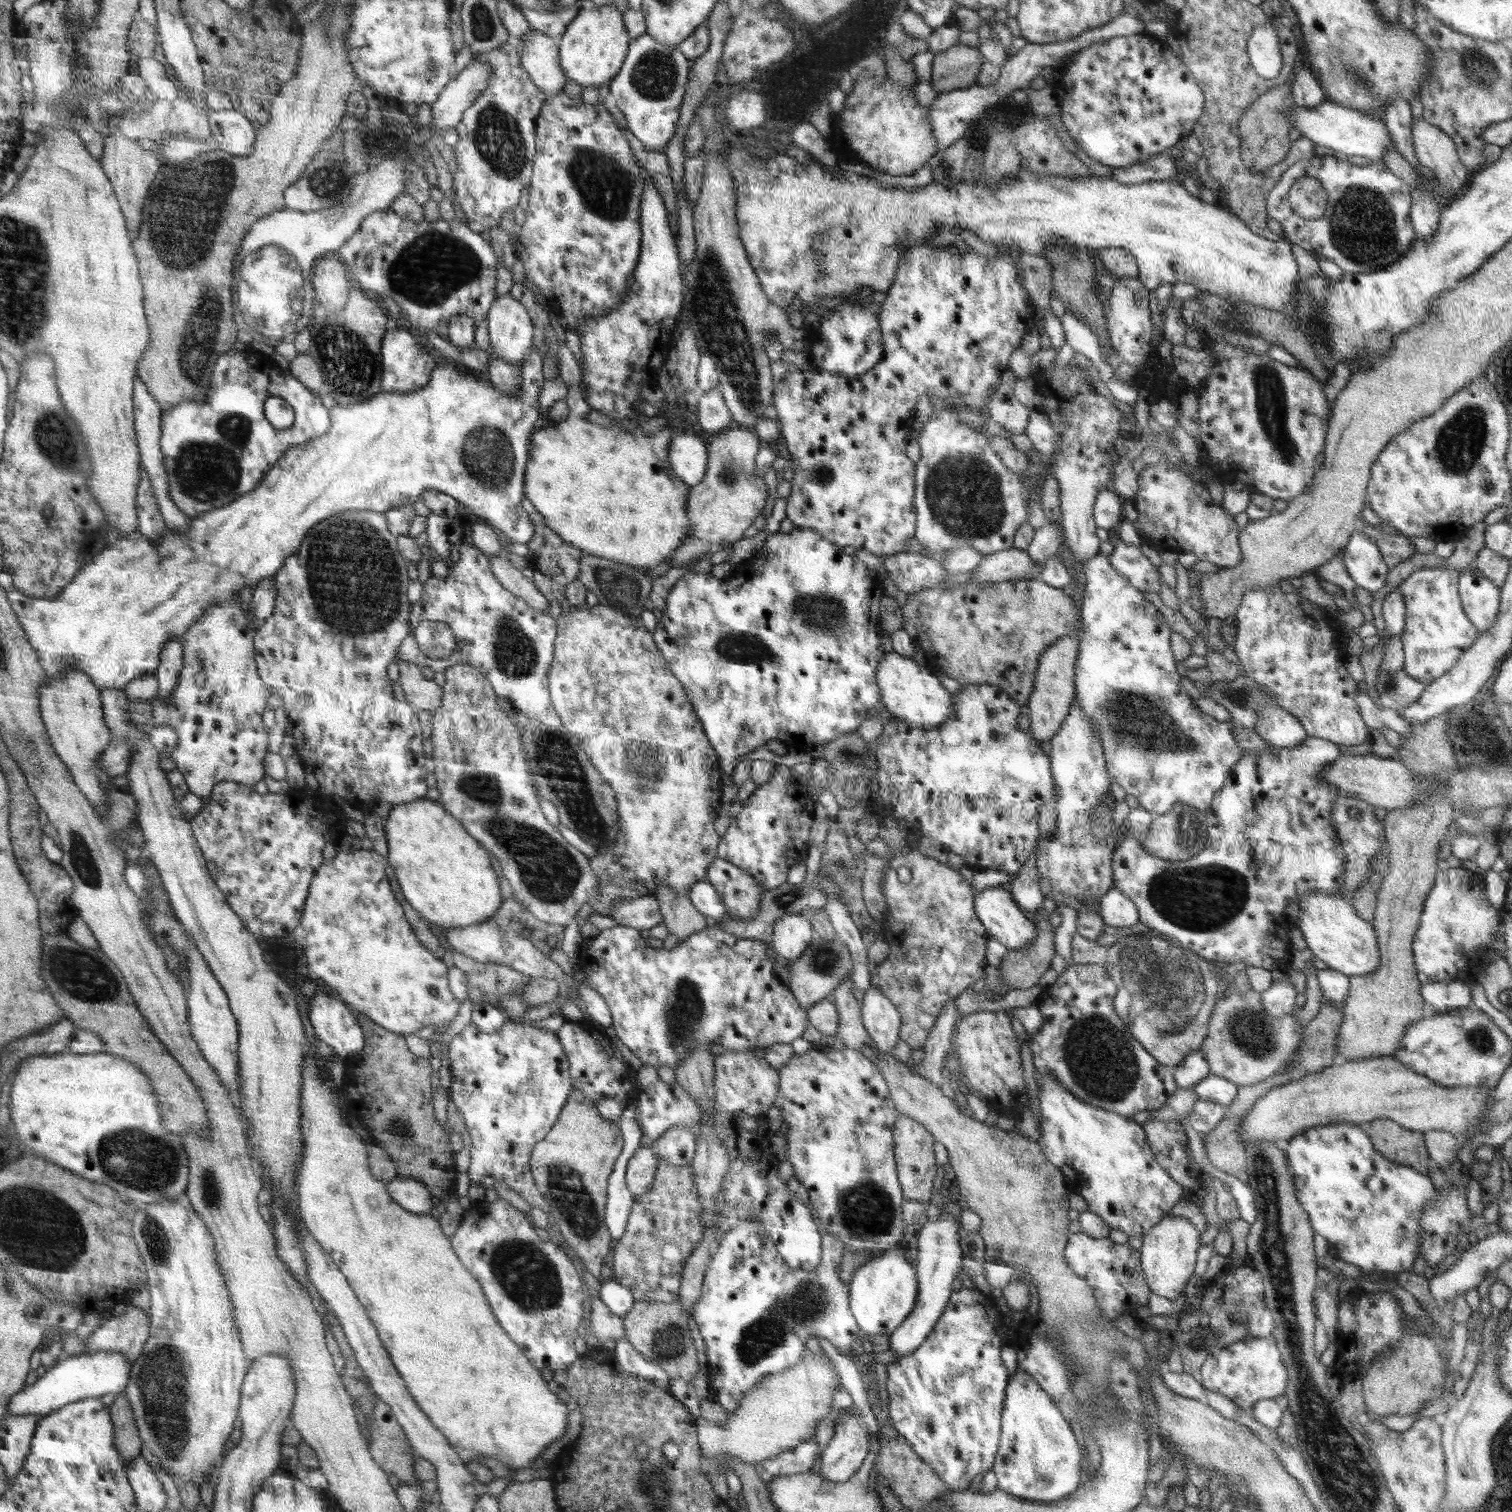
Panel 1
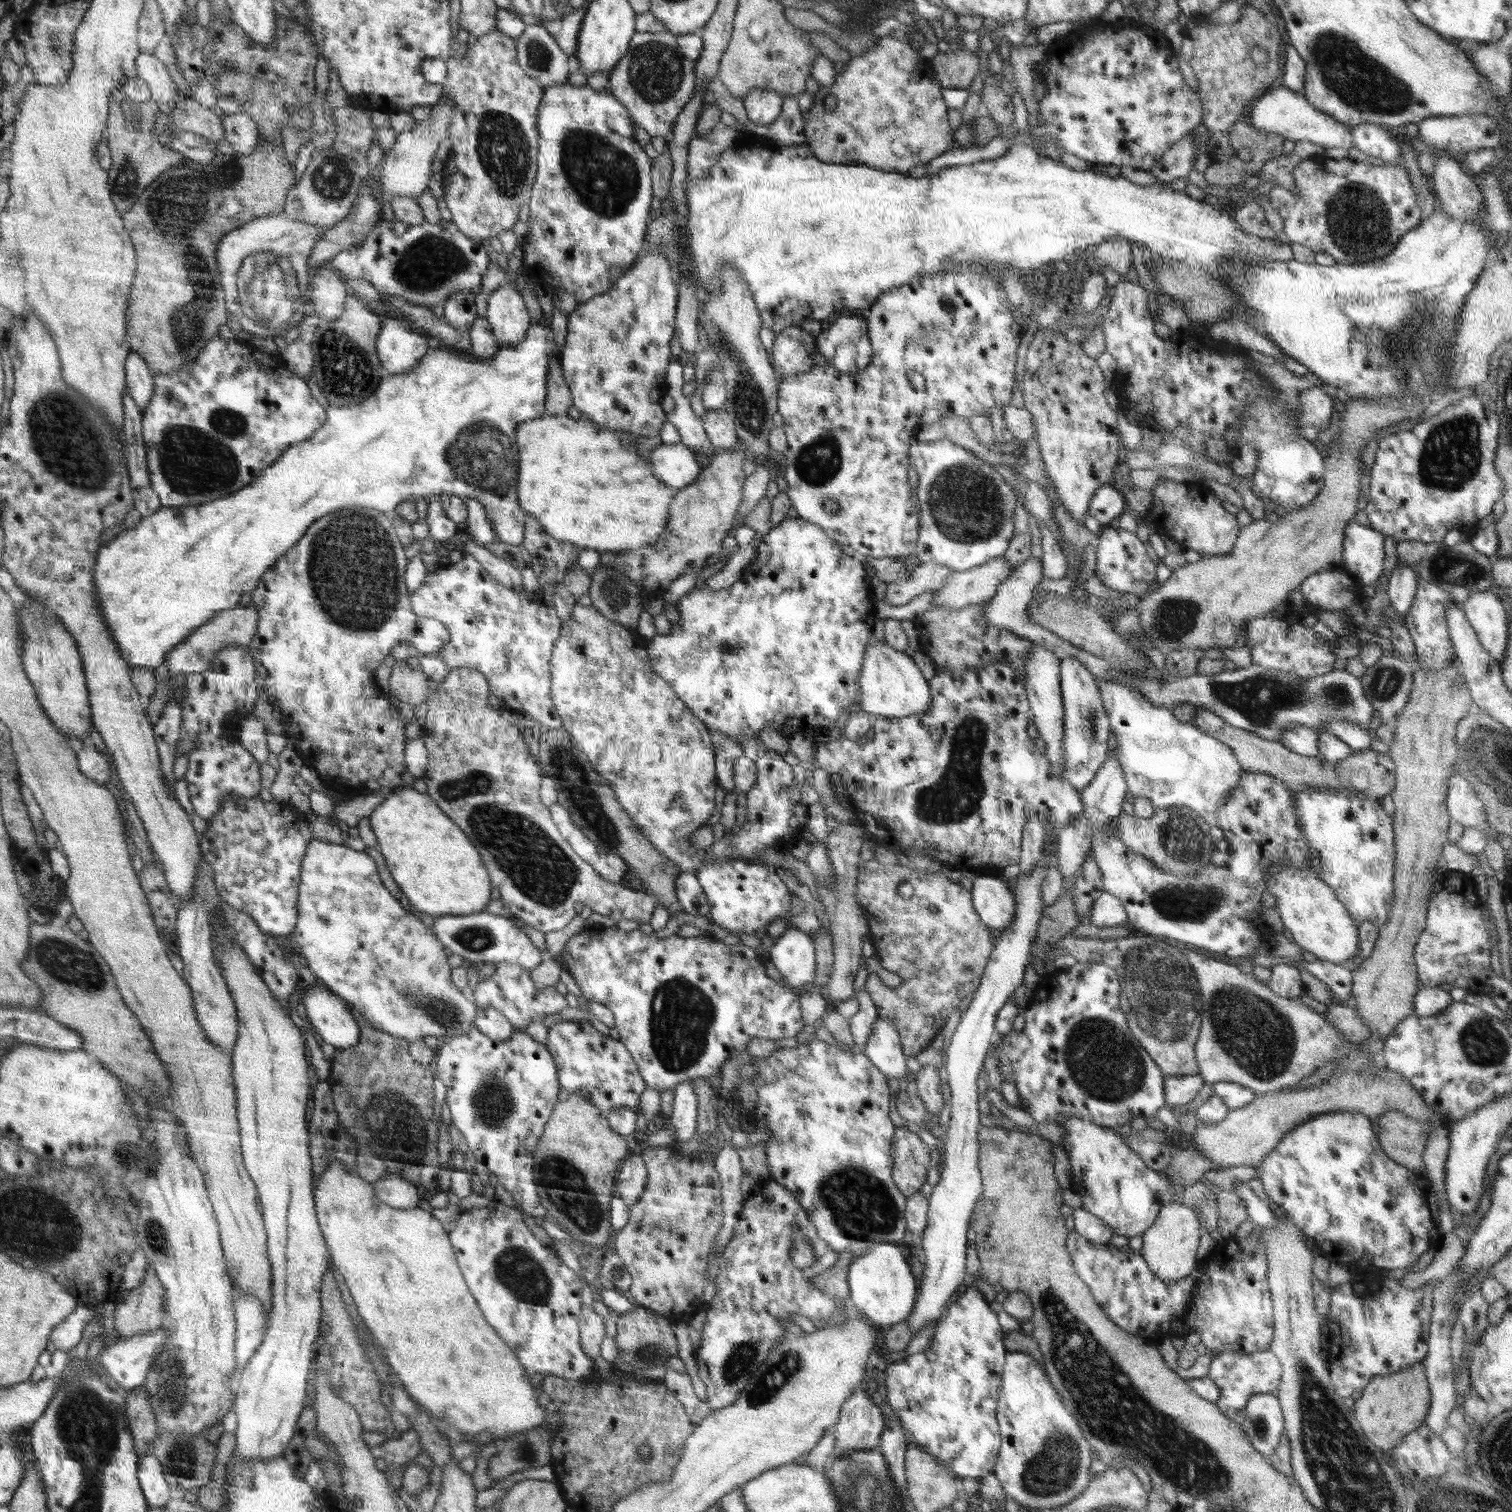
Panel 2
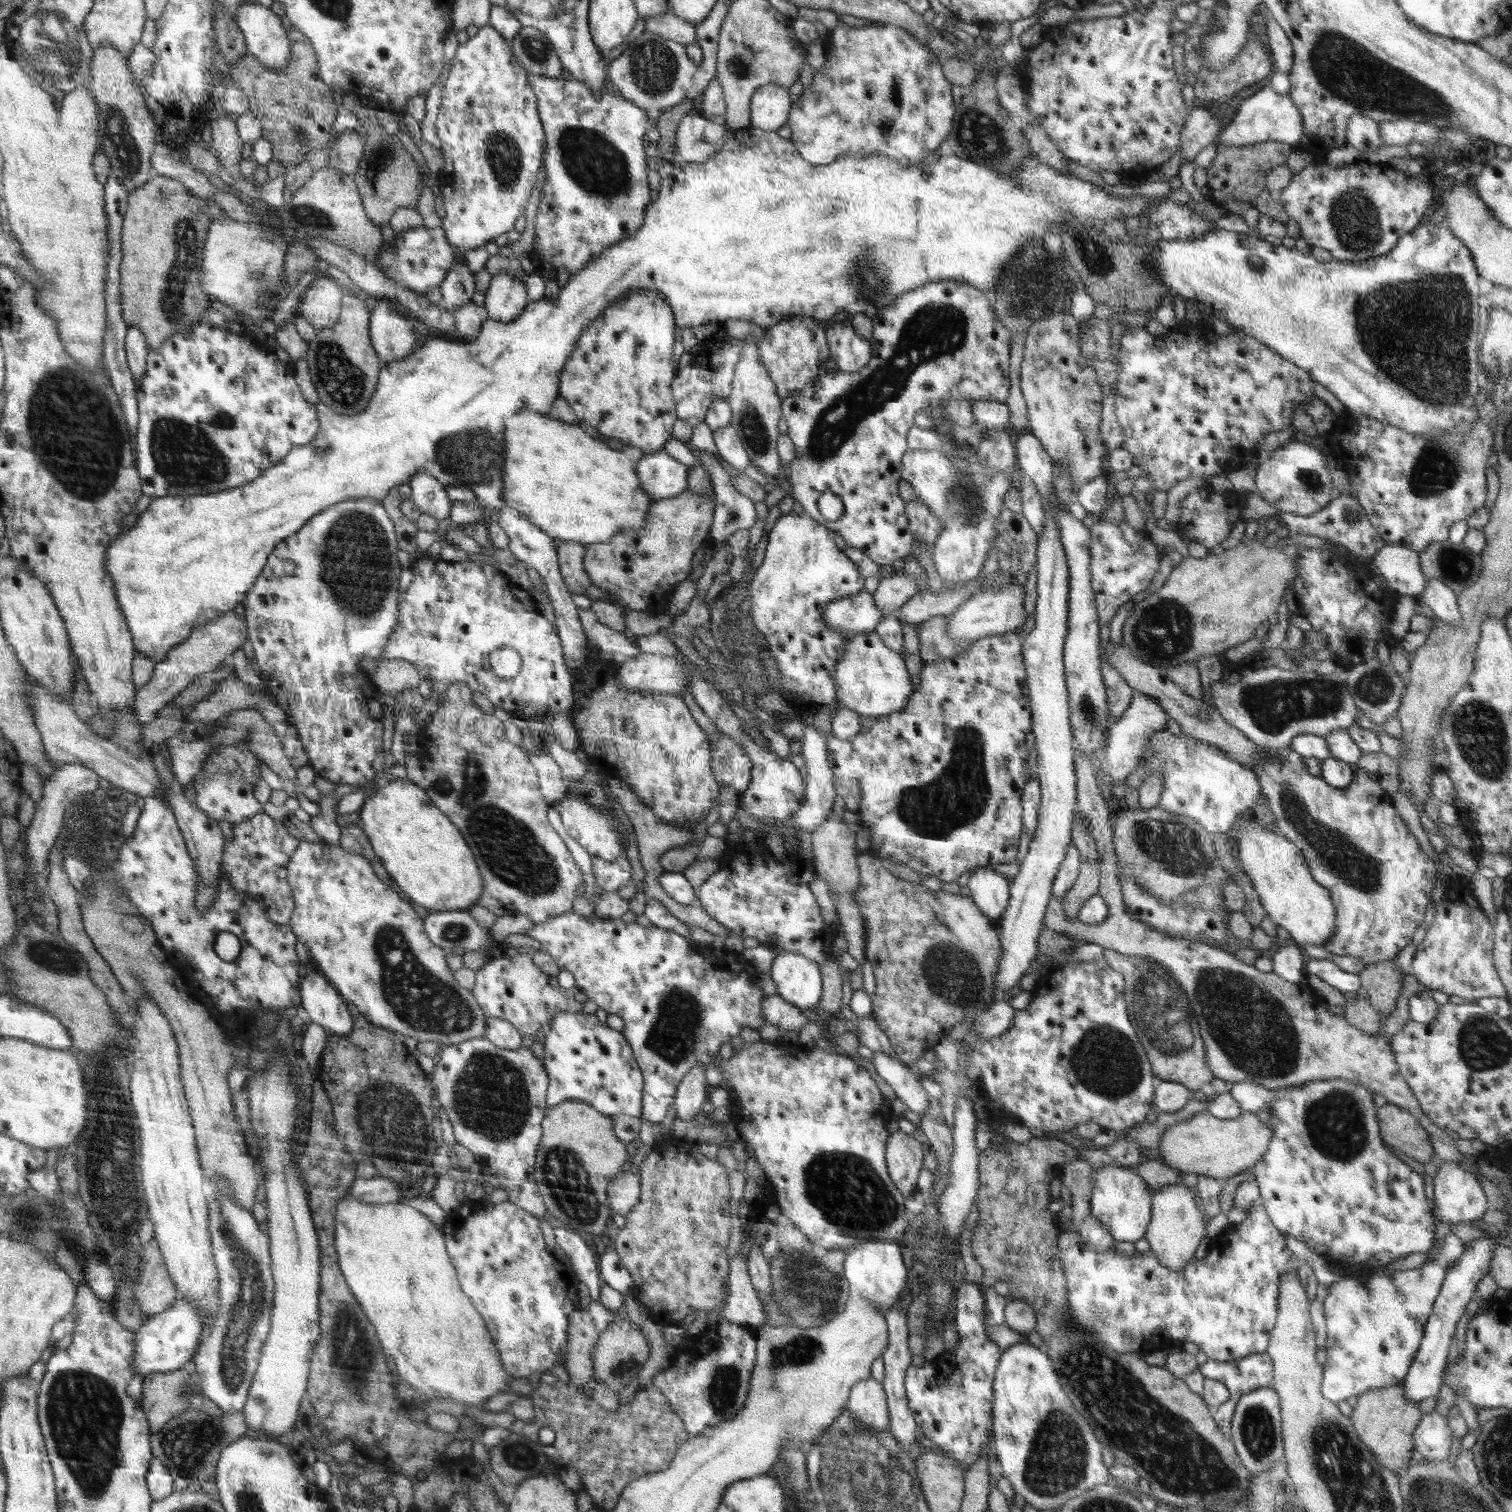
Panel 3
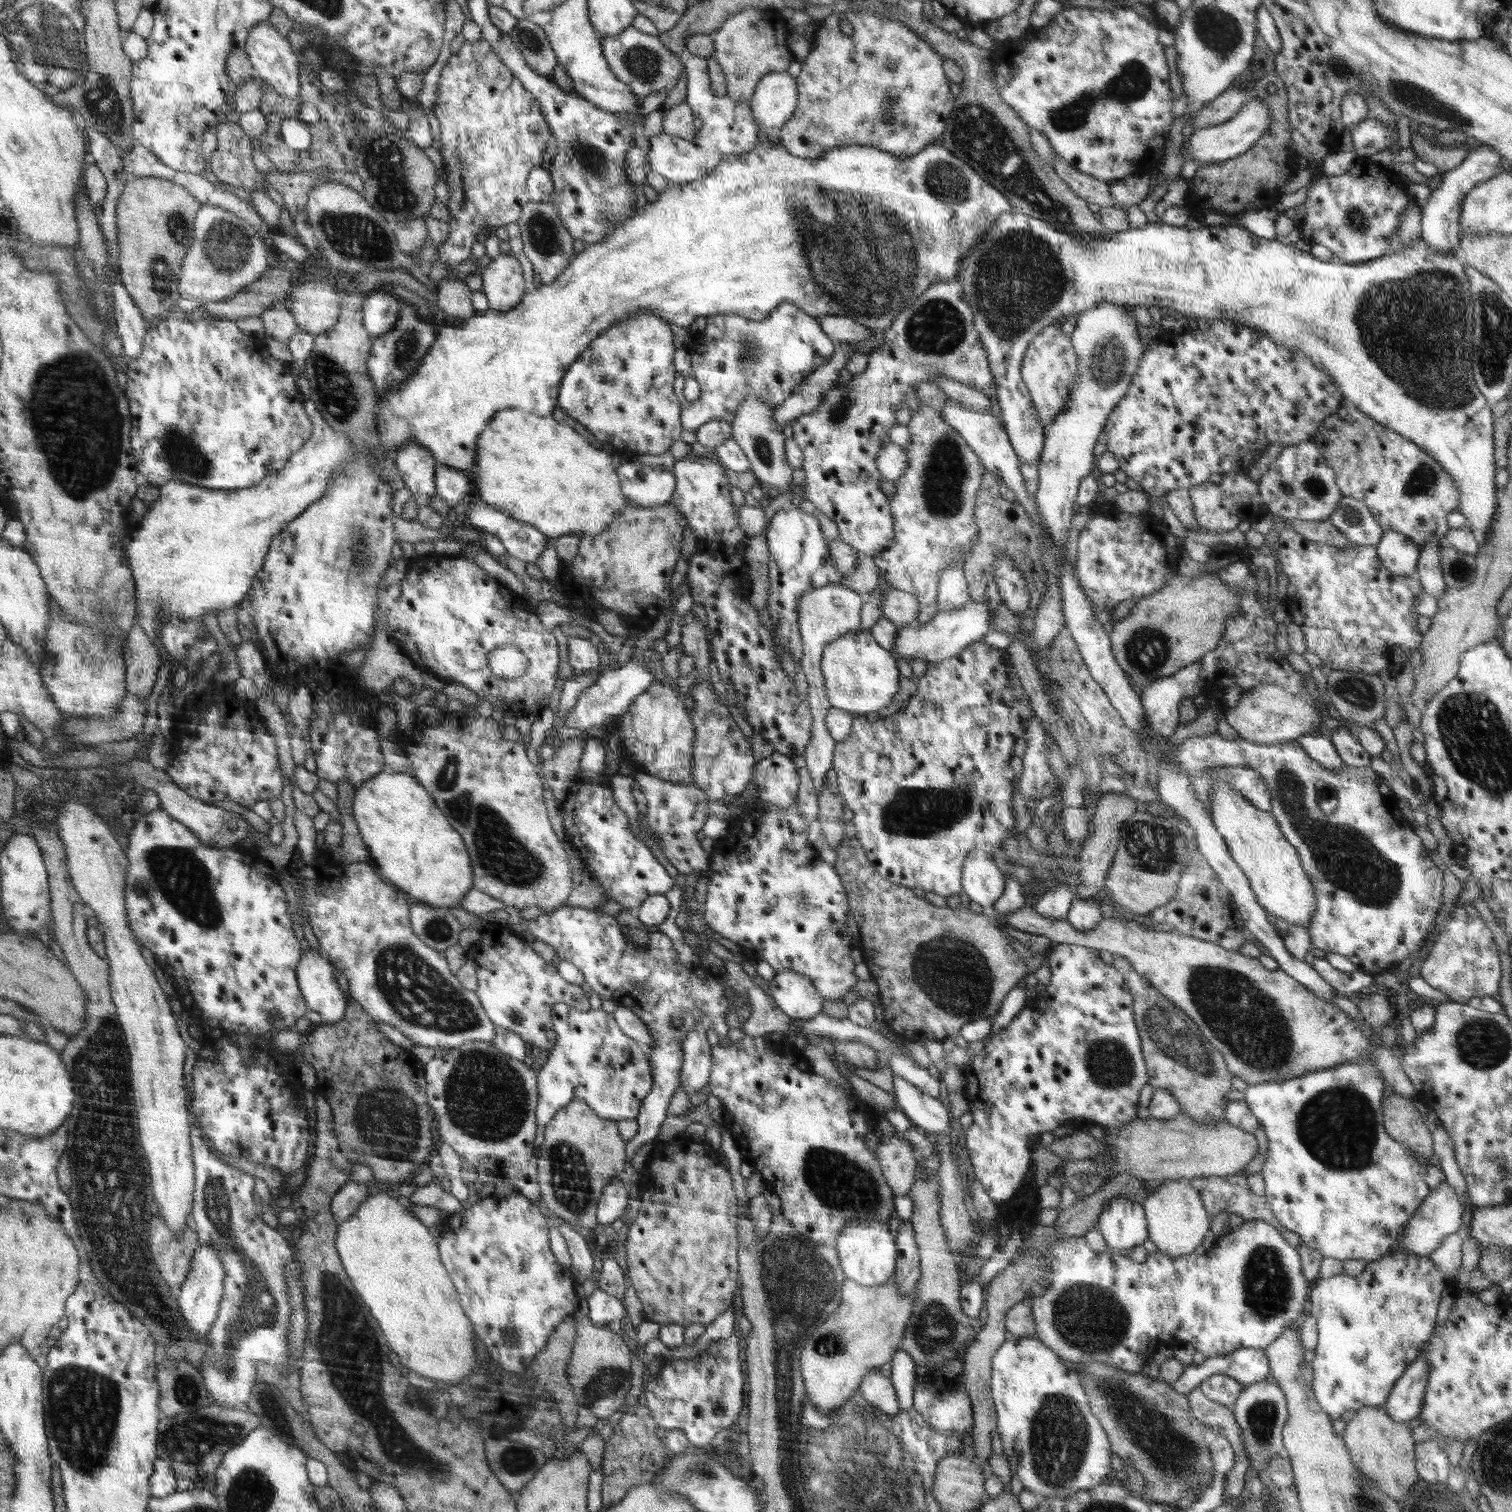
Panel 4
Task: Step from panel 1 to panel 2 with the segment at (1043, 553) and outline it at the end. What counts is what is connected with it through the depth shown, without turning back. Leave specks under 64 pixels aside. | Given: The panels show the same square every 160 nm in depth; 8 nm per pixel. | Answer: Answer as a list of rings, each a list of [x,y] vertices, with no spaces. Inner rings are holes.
[[[1030,556],[1026,562],[1022,565],[1016,567],[1000,584],[994,597],[989,601],[985,602],[985,607],[983,608],[983,619],[987,620],[990,624],[997,624],[1006,630],[1011,630],[1014,634],[1018,636],[1023,636],[1034,642],[1036,645],[1043,646],[1046,650],[1054,652],[1056,658],[1062,660],[1064,658],[1078,658],[1082,662],[1082,666],[1088,669],[1096,678],[1107,678],[1107,680],[1117,680],[1117,678],[1125,678],[1122,673],[1117,673],[1115,668],[1112,668],[1112,664],[1106,660],[1094,657],[1092,654],[1075,647],[1071,642],[1065,641],[1063,638],[1057,637],[1053,632],[1046,630],[1043,626],[1038,623],[1033,623],[1029,619],[1030,601],[1032,601],[1032,594],[1038,587],[1041,580],[1044,578],[1043,574],[1043,564],[1039,562],[1036,558]]]

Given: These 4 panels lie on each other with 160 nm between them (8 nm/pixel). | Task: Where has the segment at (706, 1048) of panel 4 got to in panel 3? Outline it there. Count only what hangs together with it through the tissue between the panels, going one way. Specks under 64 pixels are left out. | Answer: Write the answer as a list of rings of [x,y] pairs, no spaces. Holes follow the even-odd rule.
[[[696,1066],[683,1081],[680,1081],[678,1092],[675,1094],[674,1102],[679,1119],[693,1120],[706,1100],[706,1089],[707,1081],[704,1068]]]

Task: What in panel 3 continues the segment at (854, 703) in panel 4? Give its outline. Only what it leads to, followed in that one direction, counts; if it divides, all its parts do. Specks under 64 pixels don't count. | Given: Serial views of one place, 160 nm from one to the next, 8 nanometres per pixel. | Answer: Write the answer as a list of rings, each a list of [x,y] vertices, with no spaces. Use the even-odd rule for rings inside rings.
[[[875,631],[853,635],[847,647],[835,670],[839,707],[846,707],[860,715],[865,715],[870,721],[886,718],[893,712],[900,712],[912,696],[914,687],[900,652],[888,648]]]

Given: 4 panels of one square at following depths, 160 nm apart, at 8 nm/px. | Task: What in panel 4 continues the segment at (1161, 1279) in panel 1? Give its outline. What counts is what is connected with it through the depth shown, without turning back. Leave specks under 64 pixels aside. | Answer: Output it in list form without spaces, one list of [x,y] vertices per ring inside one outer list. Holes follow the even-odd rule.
[[[1190,1180],[1162,1182],[1142,1203],[1147,1220],[1148,1239],[1169,1257],[1179,1257],[1194,1253],[1202,1244],[1211,1226],[1211,1216],[1206,1212],[1200,1193],[1190,1184]]]

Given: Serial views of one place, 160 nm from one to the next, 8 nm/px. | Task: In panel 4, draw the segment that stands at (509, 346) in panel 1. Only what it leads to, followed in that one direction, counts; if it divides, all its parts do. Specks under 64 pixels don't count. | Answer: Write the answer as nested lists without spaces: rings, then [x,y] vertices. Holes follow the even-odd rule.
[[[501,252],[480,273],[483,280],[481,291],[488,299],[490,309],[506,312],[516,308],[525,295],[526,286],[524,286],[524,278],[522,278],[522,268],[520,268],[520,264],[518,264],[513,252]]]

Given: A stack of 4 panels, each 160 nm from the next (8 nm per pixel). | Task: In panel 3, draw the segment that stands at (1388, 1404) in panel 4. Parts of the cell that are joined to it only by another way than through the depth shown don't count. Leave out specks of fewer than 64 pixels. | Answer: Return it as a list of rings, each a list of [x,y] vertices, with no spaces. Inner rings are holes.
[[[1488,1237],[1466,1243],[1465,1251],[1462,1253],[1462,1256],[1455,1262],[1455,1265],[1452,1268],[1448,1269],[1441,1291],[1433,1304],[1433,1311],[1431,1312],[1428,1322],[1425,1324],[1424,1336],[1418,1352],[1413,1358],[1406,1376],[1403,1378],[1404,1398],[1406,1400],[1420,1403],[1424,1398],[1432,1398],[1432,1396],[1437,1396],[1439,1393],[1440,1386],[1443,1383],[1443,1372],[1447,1365],[1450,1343],[1452,1342],[1452,1336],[1456,1331],[1456,1323],[1463,1315],[1469,1301],[1476,1296],[1475,1290],[1478,1282],[1480,1282],[1484,1276],[1489,1274],[1491,1254],[1493,1246],[1496,1244],[1498,1244],[1496,1240],[1492,1241],[1492,1239],[1489,1239]]]

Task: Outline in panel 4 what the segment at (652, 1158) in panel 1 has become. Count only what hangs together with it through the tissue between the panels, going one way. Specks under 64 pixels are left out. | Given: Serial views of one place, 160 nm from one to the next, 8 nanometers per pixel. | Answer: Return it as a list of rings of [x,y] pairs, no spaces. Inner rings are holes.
[[[613,1179],[603,1190],[603,1197],[599,1198],[598,1225],[620,1223],[628,1209],[628,1187],[620,1179]]]

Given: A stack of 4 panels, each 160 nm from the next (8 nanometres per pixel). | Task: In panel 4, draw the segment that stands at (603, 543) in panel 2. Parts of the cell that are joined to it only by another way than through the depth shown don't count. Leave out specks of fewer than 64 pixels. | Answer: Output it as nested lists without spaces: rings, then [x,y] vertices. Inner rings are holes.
[[[518,408],[504,409],[496,413],[494,418],[488,423],[488,430],[484,430],[479,436],[478,453],[476,453],[474,469],[477,475],[473,482],[478,488],[480,500],[496,507],[498,510],[503,510],[508,517],[514,518],[516,521],[534,526],[548,538],[564,537],[572,534],[596,536],[602,530],[607,529],[608,524],[620,514],[620,511],[626,505],[631,504],[622,491],[622,483],[618,482],[619,478],[616,476],[616,470],[612,466],[612,458],[608,456],[608,452],[602,448],[598,450],[595,446],[592,446],[591,442],[588,442],[574,427],[564,422],[558,422],[553,415],[540,416]]]

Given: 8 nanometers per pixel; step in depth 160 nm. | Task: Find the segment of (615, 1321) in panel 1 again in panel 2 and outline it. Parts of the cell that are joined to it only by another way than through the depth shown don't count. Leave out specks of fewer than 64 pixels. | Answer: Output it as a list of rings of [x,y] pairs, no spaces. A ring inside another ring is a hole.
[[[584,1305],[579,1314],[579,1343],[584,1354],[594,1362],[600,1356],[600,1345],[605,1338],[604,1321],[590,1306]]]

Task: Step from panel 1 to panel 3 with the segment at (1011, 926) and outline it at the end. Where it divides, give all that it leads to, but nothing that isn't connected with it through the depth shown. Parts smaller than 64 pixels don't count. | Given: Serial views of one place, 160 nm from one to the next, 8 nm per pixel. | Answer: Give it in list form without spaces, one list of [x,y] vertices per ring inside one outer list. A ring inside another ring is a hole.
[[[976,867],[971,871],[967,886],[979,909],[997,923],[1011,897],[1010,880],[992,869]]]

